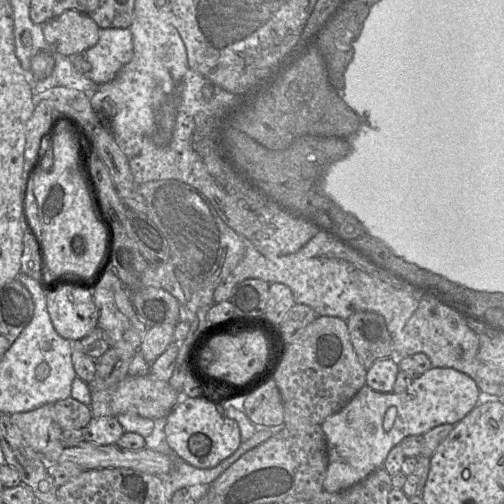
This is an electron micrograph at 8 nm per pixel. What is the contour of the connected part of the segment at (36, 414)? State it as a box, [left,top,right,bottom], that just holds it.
[10,404,63,456]

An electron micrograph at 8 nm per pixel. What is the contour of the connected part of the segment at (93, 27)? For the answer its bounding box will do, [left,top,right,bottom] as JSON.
[42,10,100,56]

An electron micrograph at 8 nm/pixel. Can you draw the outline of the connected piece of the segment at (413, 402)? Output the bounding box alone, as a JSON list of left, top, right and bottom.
[321,367,484,493]

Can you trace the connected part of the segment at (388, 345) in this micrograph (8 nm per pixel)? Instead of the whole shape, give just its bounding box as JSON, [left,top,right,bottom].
[347,312,393,368]

